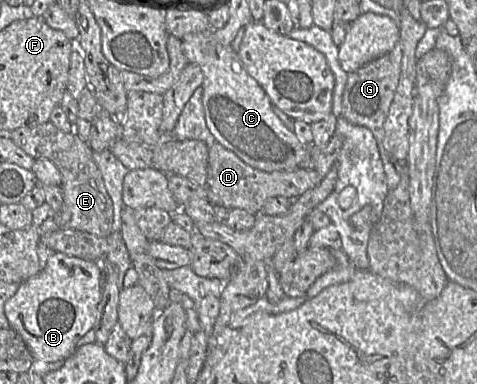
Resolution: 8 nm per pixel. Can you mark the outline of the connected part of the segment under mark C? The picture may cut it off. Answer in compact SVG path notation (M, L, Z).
M213 30L186 34L181 39L181 49L188 62L197 64L203 72L203 81L201 85L203 90L202 106L205 114L206 126L218 143L220 143L226 149L234 152L243 162L245 162L249 166L265 172L293 171L299 168L300 163L304 159L312 158L312 146L302 142L293 131L289 130L283 124L278 116L272 111L272 102L270 101L263 88L246 71L242 61L239 58L238 53L232 49L231 45L223 45L215 40L213 38Z

